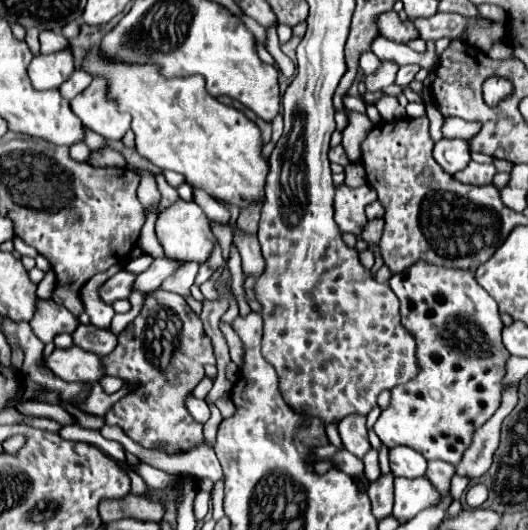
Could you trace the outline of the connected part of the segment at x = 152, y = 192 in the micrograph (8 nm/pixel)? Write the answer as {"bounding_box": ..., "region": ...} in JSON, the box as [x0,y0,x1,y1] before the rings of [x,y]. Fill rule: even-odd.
{"bounding_box":[134,168,160,214],"region":[[[134,168],[134,170],[142,176],[142,182],[140,182],[140,188],[137,190],[137,196],[138,200],[142,200],[142,206],[144,206],[145,214],[147,214],[150,206],[154,206],[154,204],[160,202],[160,192],[158,192],[156,180],[148,172],[140,172],[138,168]]]}

